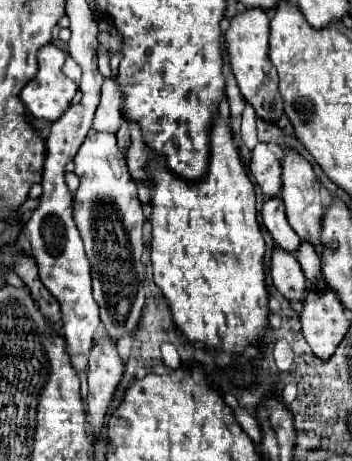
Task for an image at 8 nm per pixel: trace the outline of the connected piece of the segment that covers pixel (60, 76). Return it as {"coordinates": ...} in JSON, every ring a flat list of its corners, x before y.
{"coordinates":[[46,43,40,47,38,51,38,73,34,79,30,79,26,83,26,87,22,89,20,93,20,101,24,103,24,107,28,109,28,113,34,117,34,119,40,119,40,121,56,121,62,117,62,113,66,111,68,103,72,101,72,97,76,95,76,83,72,79,68,79,64,73,62,73,62,67,64,67,64,61,66,61,66,53,62,49,58,49,54,43]]}

